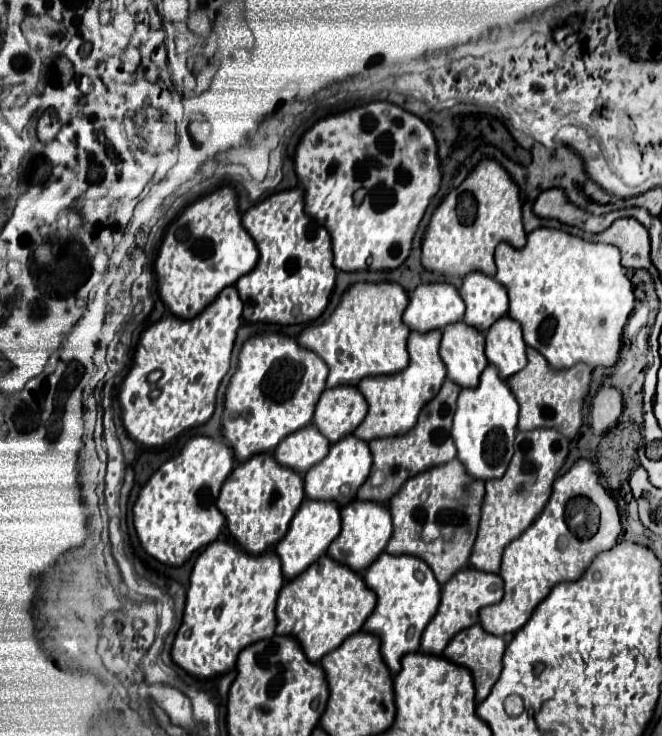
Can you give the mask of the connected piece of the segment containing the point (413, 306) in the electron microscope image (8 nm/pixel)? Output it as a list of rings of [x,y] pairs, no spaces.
[[[447,282],[419,284],[409,294],[409,304],[403,314],[403,322],[417,332],[429,332],[433,328],[445,328],[451,322],[461,320],[465,314],[465,302],[457,288]]]

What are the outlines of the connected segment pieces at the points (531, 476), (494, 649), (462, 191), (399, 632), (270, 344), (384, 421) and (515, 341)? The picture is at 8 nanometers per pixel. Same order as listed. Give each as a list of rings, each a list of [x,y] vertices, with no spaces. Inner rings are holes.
[[[555,428],[517,432],[515,454],[501,480],[487,480],[487,494],[481,508],[479,534],[471,552],[471,566],[485,572],[499,572],[503,548],[515,540],[543,510],[551,496],[551,486],[569,454],[569,438]]]
[[[473,624],[461,630],[443,650],[443,656],[455,664],[471,670],[477,690],[477,702],[483,702],[491,692],[493,684],[501,674],[501,656],[505,650],[505,640],[493,636]]]
[[[487,156],[435,208],[423,236],[421,262],[427,270],[441,272],[445,276],[465,276],[471,270],[495,276],[495,246],[499,242],[509,242],[511,246],[521,248],[525,238],[519,186],[495,158]],[[473,208],[475,214],[471,214]]]
[[[387,554],[381,556],[365,570],[365,584],[377,594],[377,606],[363,624],[363,632],[377,634],[381,638],[381,656],[385,650],[385,664],[393,674],[401,668],[401,658],[409,652],[419,650],[421,634],[429,620],[435,616],[441,602],[441,586],[435,580],[431,568],[419,560],[419,556],[409,554]]]
[[[259,334],[247,338],[239,352],[239,368],[229,382],[223,410],[223,434],[233,448],[235,458],[243,462],[265,450],[275,450],[287,434],[307,426],[313,418],[315,404],[325,390],[325,378],[327,364],[315,352],[301,348],[293,338],[283,334]]]
[[[411,332],[407,340],[409,366],[405,370],[385,376],[367,376],[357,384],[359,392],[369,404],[365,420],[353,432],[357,438],[369,442],[379,436],[395,436],[409,432],[409,428],[415,426],[419,410],[439,392],[441,384],[445,382],[445,364],[439,358],[439,340],[441,332],[429,332],[429,336],[417,336],[415,332]]]
[[[503,316],[487,330],[485,354],[487,360],[497,366],[499,376],[503,380],[525,368],[527,364],[525,350],[527,344],[523,342],[521,326],[513,318]]]

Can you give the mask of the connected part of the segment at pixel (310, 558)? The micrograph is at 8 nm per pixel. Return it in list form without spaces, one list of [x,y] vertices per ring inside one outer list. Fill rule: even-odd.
[[[303,500],[301,508],[293,516],[289,530],[283,540],[277,542],[275,554],[281,558],[281,568],[287,580],[299,576],[305,568],[309,568],[319,556],[323,556],[329,544],[337,538],[341,530],[341,516],[337,504],[317,504],[317,500]]]

